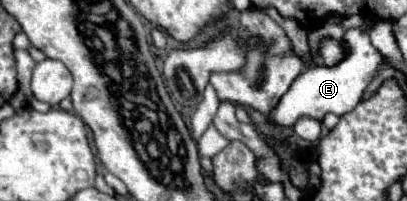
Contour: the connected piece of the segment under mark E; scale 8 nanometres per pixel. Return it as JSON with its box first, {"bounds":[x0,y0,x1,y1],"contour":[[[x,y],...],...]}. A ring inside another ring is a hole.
{"bounds":[271,28,381,126],"contour":[[[361,28],[347,30],[343,40],[347,42],[349,58],[345,58],[345,62],[339,62],[333,68],[325,68],[325,66],[305,68],[295,78],[295,82],[291,84],[287,94],[281,98],[277,108],[271,112],[273,122],[277,122],[279,126],[293,126],[293,122],[301,116],[311,116],[311,118],[319,118],[319,120],[323,120],[323,116],[327,112],[343,116],[361,102],[363,90],[369,86],[369,82],[375,78],[375,74],[381,66],[381,54],[377,54],[377,50],[373,50],[373,46],[369,42],[369,34]]]}

